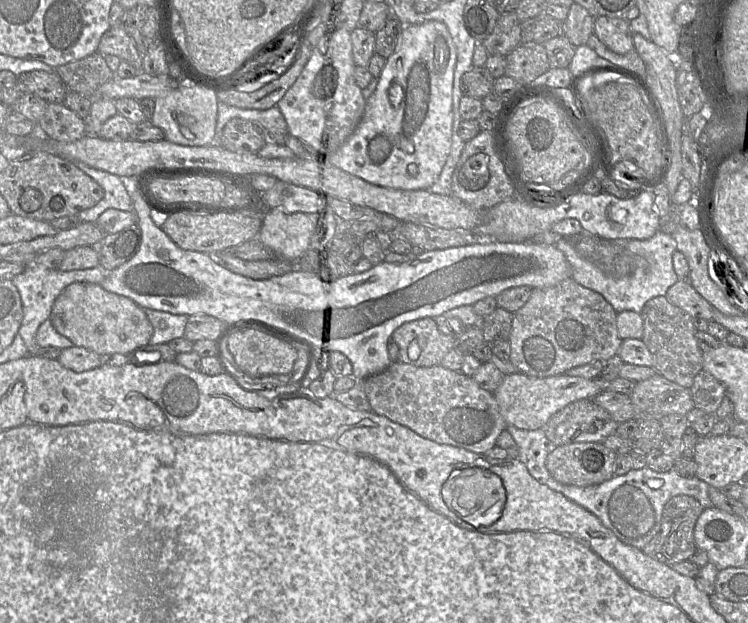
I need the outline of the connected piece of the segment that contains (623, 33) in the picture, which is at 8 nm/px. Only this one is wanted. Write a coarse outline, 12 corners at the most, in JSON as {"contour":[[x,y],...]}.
{"contour":[[596,17],[593,33],[617,54],[635,50],[625,18]]}

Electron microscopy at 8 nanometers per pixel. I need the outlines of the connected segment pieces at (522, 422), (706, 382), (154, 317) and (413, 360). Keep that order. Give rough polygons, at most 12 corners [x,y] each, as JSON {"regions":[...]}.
{"regions":[[[505,375],[493,392],[507,425],[543,428],[593,399],[594,379]],[[701,370],[689,389],[695,408],[715,414],[726,387]],[[143,308],[153,326],[149,345],[184,336],[188,316]],[[434,318],[404,323],[398,362],[440,365],[456,346]]]}

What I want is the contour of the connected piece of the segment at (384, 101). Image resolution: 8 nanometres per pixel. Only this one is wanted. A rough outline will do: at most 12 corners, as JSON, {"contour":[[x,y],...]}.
{"contour":[[403,26],[328,161],[429,189],[451,152],[456,46]]}

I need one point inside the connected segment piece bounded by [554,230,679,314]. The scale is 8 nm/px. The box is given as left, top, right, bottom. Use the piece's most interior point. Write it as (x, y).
(653, 275)

